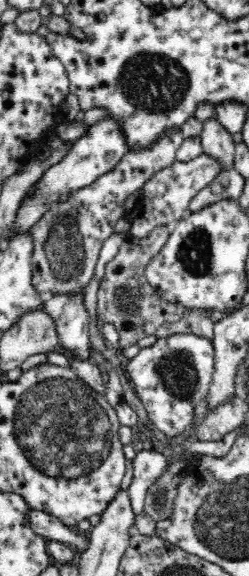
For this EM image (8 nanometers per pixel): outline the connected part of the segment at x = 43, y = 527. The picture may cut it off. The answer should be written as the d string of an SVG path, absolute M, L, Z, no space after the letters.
M29 510L27 520L33 533L47 541L57 541L69 544L76 549L85 550L88 546L85 534L75 533L73 529L63 524L59 518L40 510Z

